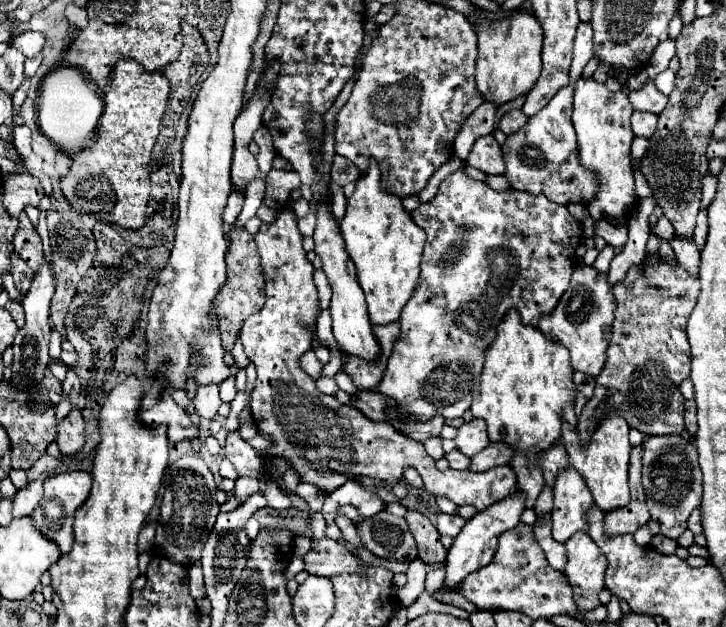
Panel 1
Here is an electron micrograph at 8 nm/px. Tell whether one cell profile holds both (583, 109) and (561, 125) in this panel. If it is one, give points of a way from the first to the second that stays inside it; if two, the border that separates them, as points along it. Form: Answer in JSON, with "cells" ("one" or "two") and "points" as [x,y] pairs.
{"cells":"two","points":[[581,78],[577,80],[575,92],[573,92],[571,120],[577,135],[580,163],[584,169],[590,172]]}

